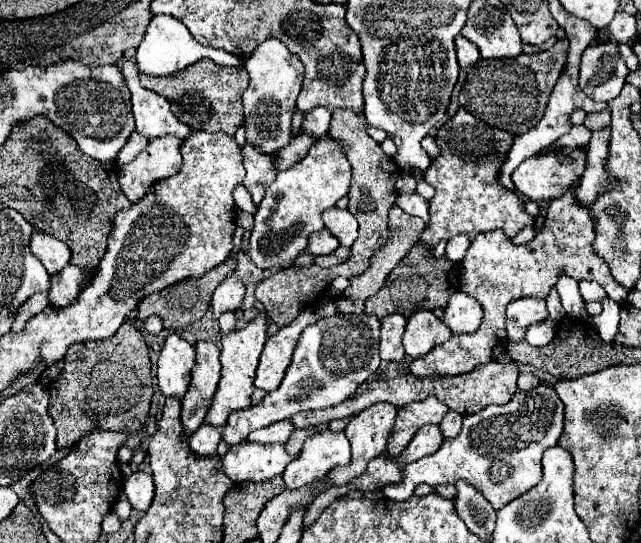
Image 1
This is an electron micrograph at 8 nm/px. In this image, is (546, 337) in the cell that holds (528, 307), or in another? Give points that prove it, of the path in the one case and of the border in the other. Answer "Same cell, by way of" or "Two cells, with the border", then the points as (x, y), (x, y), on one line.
Two cells, with the border (526, 340), (526, 331), (528, 330), (528, 327), (530, 327), (530, 325), (535, 325), (536, 323), (544, 323), (544, 321), (547, 321), (550, 318)

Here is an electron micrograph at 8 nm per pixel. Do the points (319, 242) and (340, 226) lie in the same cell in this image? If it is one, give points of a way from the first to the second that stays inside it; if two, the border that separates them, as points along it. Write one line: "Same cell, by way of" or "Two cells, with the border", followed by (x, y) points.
Two cells, with the border (325, 228), (328, 231), (331, 231), (331, 234), (336, 239), (338, 239), (339, 246)

